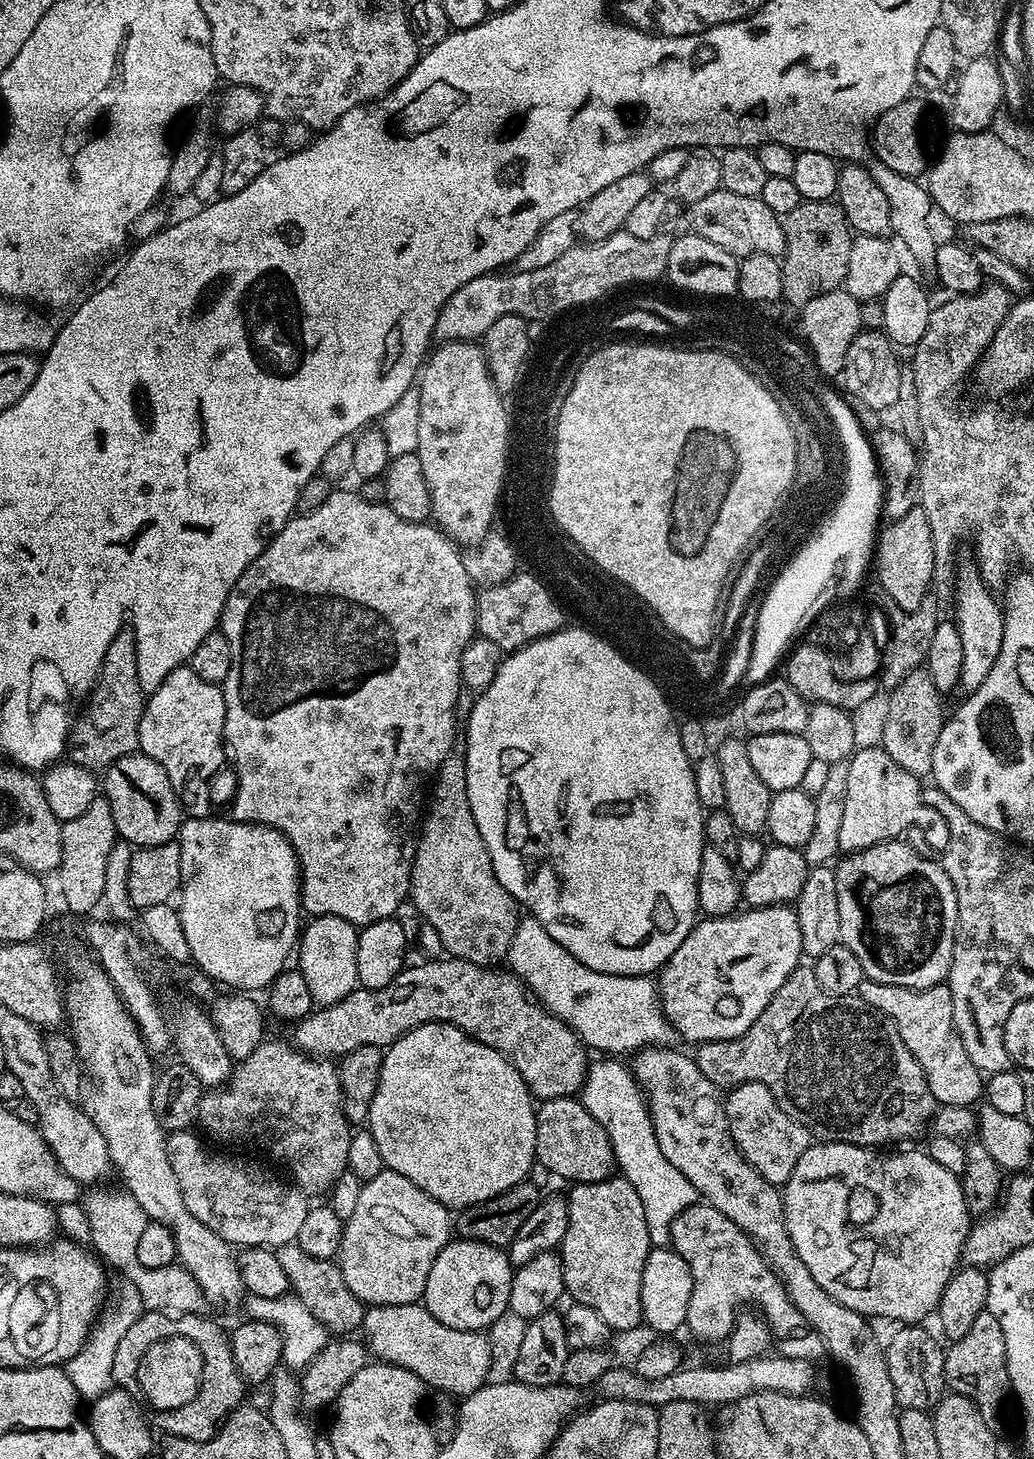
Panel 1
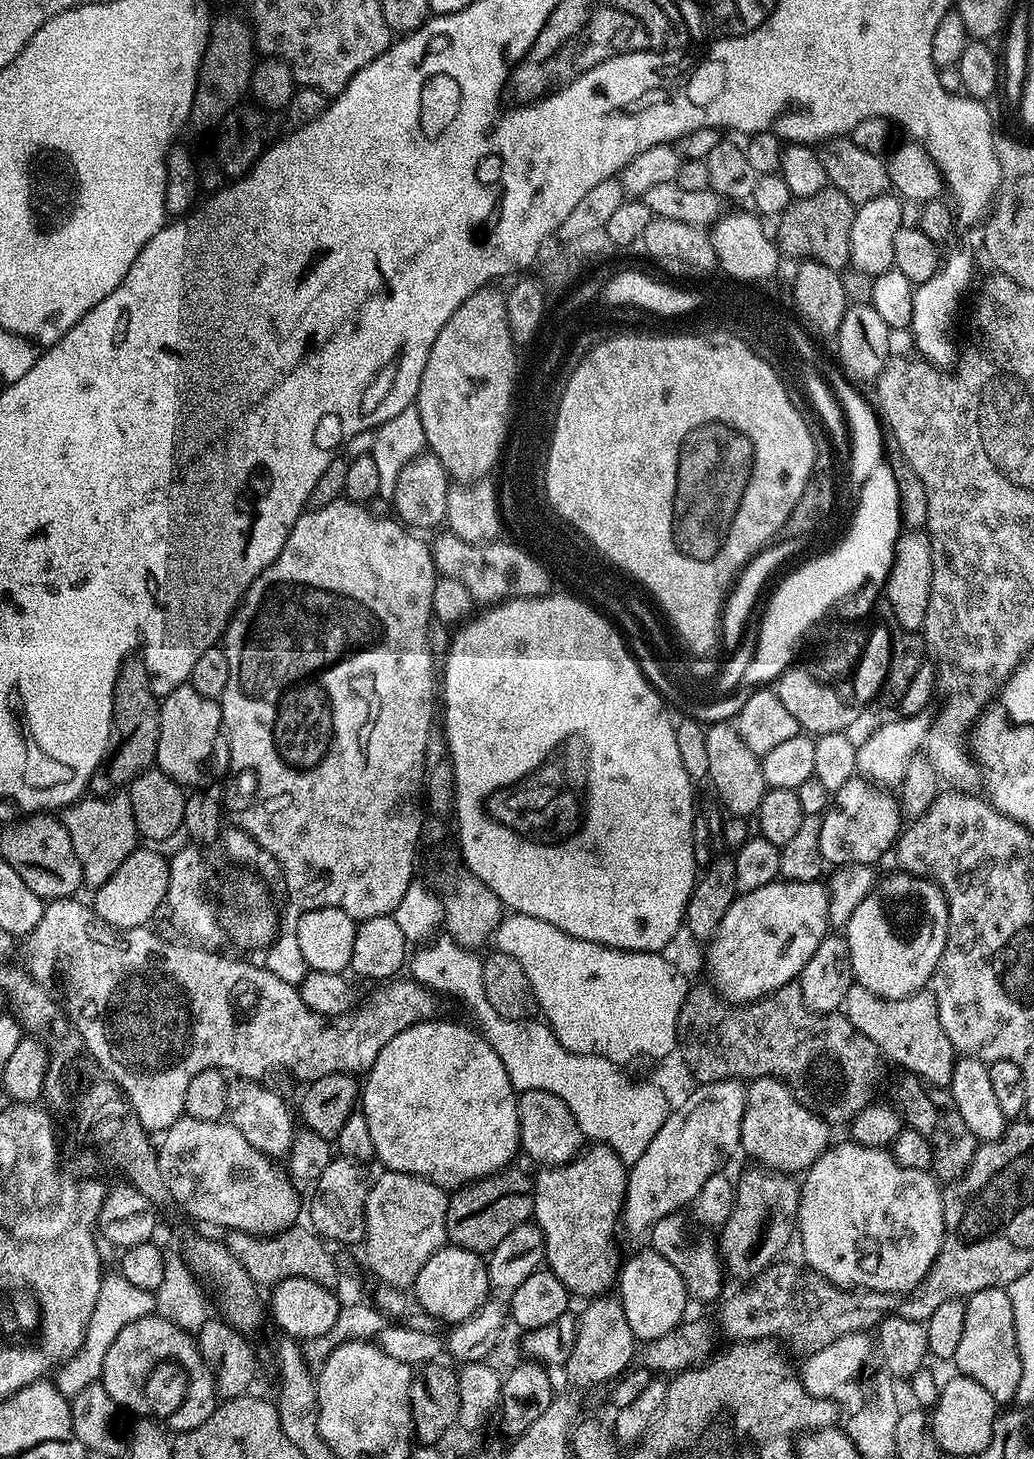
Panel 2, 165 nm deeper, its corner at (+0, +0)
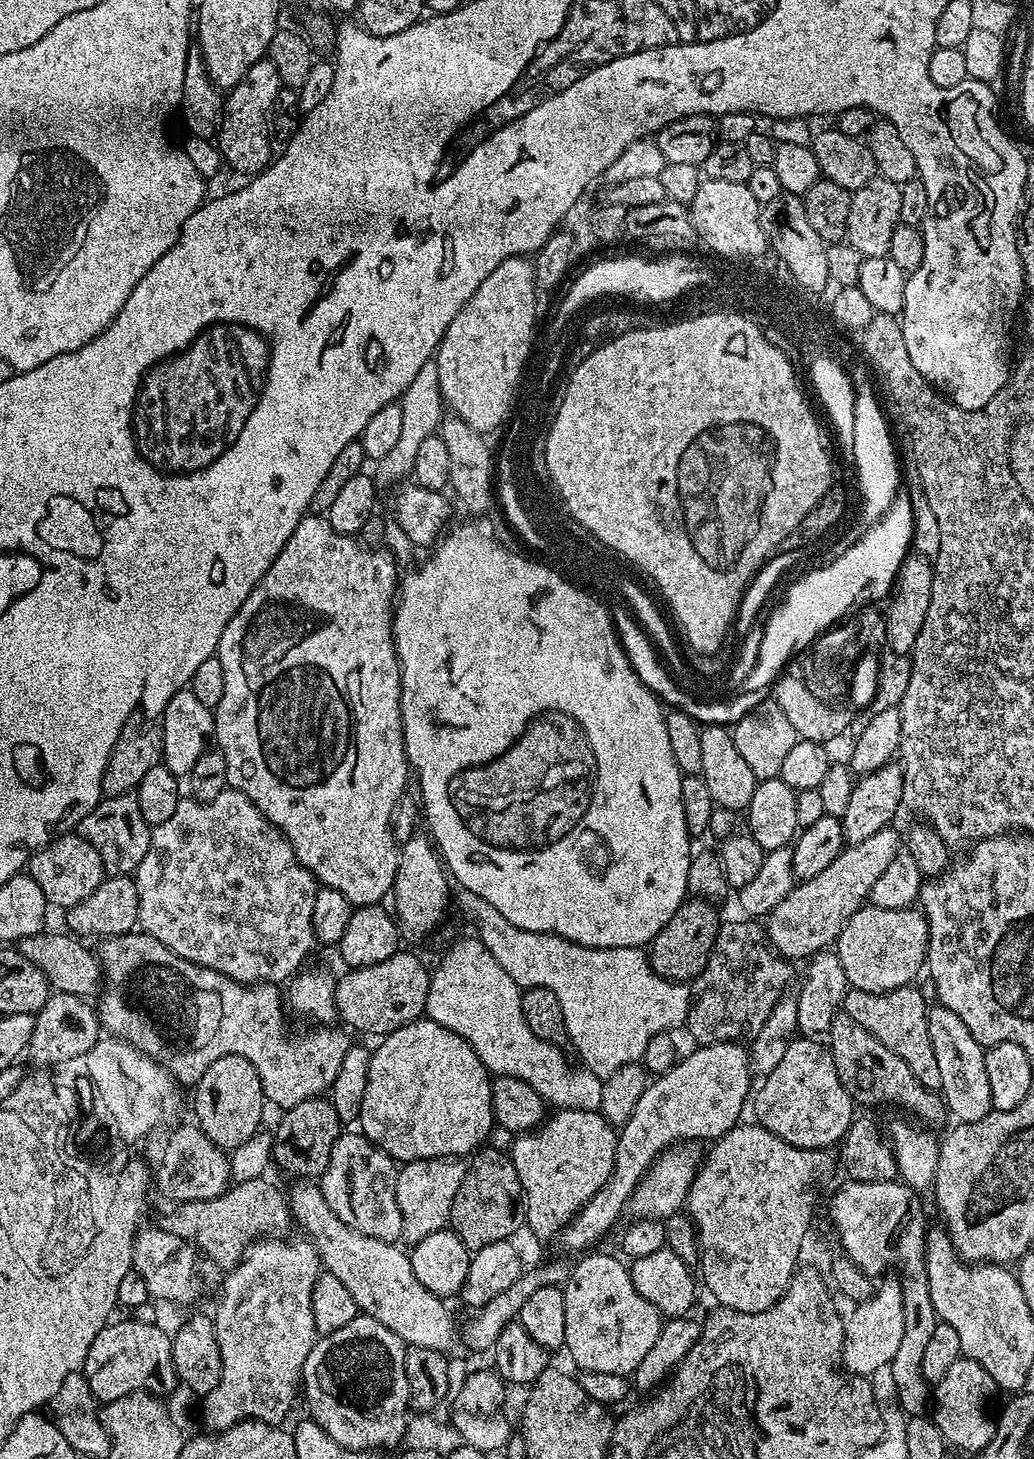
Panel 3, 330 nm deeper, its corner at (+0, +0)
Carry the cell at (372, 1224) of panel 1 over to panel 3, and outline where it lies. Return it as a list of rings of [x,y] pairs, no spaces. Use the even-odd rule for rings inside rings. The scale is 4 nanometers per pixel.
[[[435,1156],[429,1160],[409,1160],[396,1173],[398,1210],[402,1212],[403,1239],[409,1245],[418,1243],[426,1234],[443,1232],[450,1224],[450,1206],[464,1177],[465,1161],[460,1158]]]

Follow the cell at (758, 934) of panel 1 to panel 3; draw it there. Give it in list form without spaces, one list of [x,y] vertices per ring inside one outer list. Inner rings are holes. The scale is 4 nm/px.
[[[892,826],[884,827],[873,837],[865,838],[857,844],[847,845],[838,854],[838,858],[834,858],[834,862],[830,862],[826,870],[822,870],[822,874],[809,880],[799,881],[796,887],[790,890],[786,899],[778,902],[778,906],[774,906],[774,910],[766,917],[766,935],[769,945],[789,962],[807,961],[808,957],[815,952],[823,952],[829,946],[835,945],[842,926],[846,926],[846,922],[857,910],[865,907],[874,882],[878,882],[878,877],[886,870],[886,866],[890,866],[890,862],[894,862],[896,853],[901,851],[902,836],[901,833],[899,836],[894,829],[895,827]]]

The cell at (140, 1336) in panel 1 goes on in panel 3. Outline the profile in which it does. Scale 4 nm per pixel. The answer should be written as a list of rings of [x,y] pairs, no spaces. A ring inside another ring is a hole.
[[[116,1318],[105,1324],[103,1330],[94,1338],[94,1342],[90,1342],[90,1350],[84,1359],[82,1371],[97,1401],[117,1400],[126,1394],[141,1390],[153,1394],[165,1394],[164,1392],[172,1392],[178,1388],[178,1377],[172,1353],[172,1337],[154,1323],[137,1318],[131,1318],[131,1320]]]

